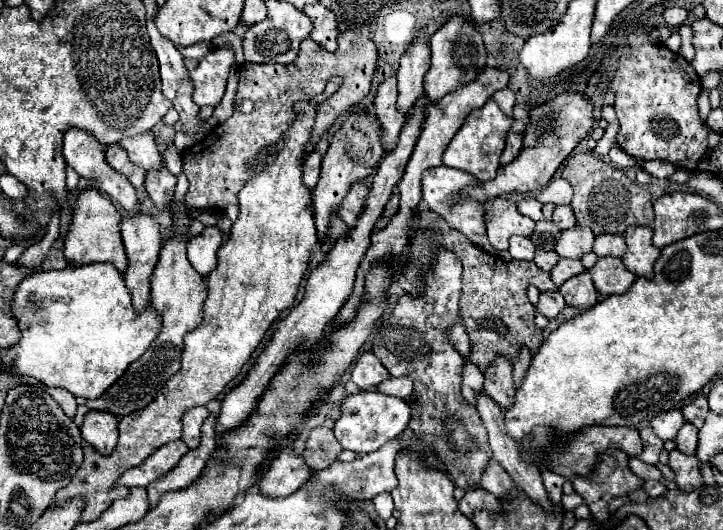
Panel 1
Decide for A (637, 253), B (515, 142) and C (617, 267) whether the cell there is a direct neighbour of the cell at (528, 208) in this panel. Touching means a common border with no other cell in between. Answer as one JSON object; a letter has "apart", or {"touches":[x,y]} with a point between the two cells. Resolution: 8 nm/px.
{"A":"apart","B":"apart","C":"apart"}

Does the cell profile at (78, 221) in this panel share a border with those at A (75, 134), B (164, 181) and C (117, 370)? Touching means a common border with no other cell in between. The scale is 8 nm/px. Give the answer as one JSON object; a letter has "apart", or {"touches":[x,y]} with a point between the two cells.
{"A":{"touches":[102,193]},"B":"apart","C":{"touches":[99,262]}}

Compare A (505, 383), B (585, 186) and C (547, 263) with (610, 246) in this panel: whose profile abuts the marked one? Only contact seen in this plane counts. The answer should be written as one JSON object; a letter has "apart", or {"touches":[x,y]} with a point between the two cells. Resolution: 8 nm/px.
{"A":"apart","B":{"touches":[608,234]},"C":"apart"}

